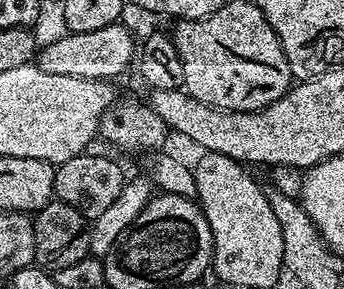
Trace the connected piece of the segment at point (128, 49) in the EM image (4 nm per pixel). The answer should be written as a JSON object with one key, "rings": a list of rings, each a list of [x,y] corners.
{"rings":[[[118,22],[111,26],[103,26],[103,30],[87,30],[86,32],[66,31],[65,36],[53,40],[40,49],[35,63],[47,74],[67,74],[71,78],[91,78],[92,80],[112,81],[113,76],[121,76],[135,60],[135,40]]]}

